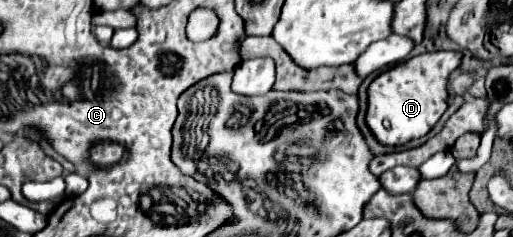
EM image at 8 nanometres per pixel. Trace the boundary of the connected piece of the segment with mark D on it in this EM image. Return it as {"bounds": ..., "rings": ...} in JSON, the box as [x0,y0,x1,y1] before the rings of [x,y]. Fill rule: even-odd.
{"bounds":[366,51,460,145],"rings":[[[436,51],[402,61],[382,71],[368,87],[366,125],[382,145],[404,145],[412,139],[426,135],[446,111],[448,101],[448,75],[458,69],[460,53]]]}

